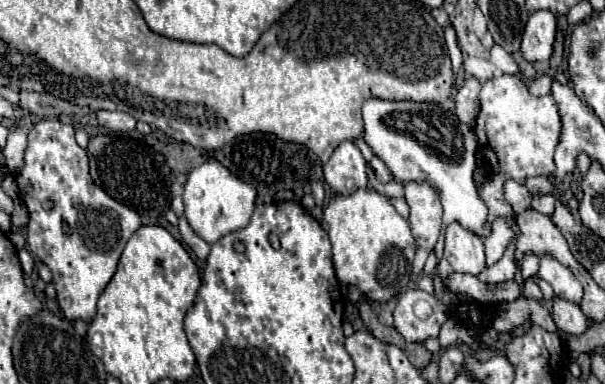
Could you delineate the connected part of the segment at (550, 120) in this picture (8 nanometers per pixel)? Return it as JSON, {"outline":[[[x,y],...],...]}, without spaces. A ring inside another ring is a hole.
{"outline":[[[505,74],[493,78],[481,88],[481,110],[477,114],[473,132],[477,146],[493,168],[491,180],[487,180],[479,196],[487,204],[487,222],[493,224],[499,218],[513,218],[513,208],[505,200],[505,182],[515,180],[525,186],[529,176],[553,176],[555,162],[553,152],[561,140],[561,114],[555,98],[533,96],[527,82],[519,74]]]}

